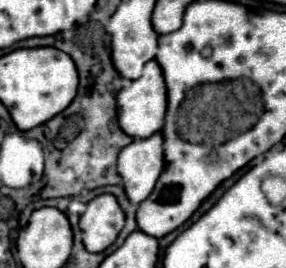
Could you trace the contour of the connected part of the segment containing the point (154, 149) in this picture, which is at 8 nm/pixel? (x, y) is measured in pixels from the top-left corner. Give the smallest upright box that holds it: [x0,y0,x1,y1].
[118,132,164,204]

